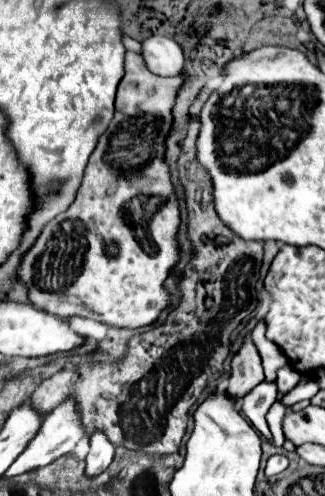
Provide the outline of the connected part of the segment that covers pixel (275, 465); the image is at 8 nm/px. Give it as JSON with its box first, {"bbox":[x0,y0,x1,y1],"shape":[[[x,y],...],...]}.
{"bbox":[265,454,289,476],"shape":[[[283,454],[271,456],[271,458],[267,460],[267,466],[265,466],[265,476],[275,476],[275,474],[283,472],[283,470],[287,468],[287,464],[289,464],[287,456],[283,456]]]}

